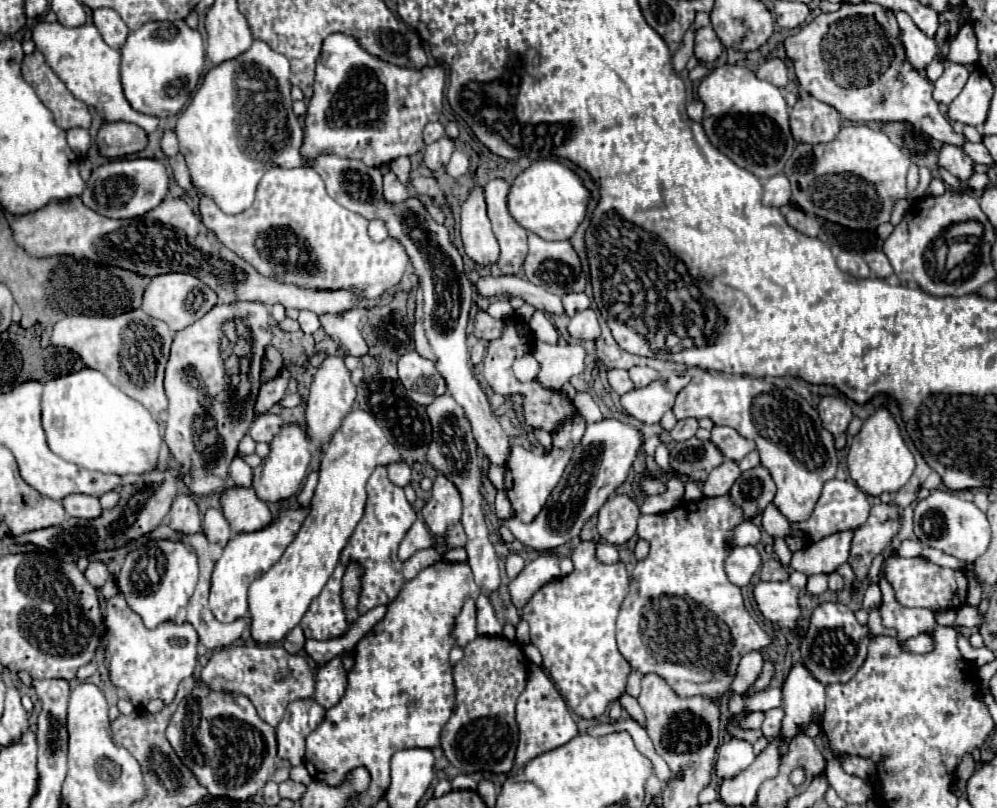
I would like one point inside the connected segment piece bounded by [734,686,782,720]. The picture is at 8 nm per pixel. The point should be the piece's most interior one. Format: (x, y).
(771, 697)

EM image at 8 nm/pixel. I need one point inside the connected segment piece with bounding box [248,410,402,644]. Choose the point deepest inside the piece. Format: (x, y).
(278, 600)

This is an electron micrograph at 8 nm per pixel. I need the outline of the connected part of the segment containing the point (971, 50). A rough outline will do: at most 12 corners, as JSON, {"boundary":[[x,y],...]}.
{"boundary":[[962,24],[950,42],[948,60],[976,64],[972,24]]}

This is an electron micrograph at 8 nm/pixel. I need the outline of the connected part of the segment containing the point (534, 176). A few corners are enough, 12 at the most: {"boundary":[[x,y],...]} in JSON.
{"boundary":[[536,160],[508,210],[544,240],[570,240],[590,192],[558,160]]}

